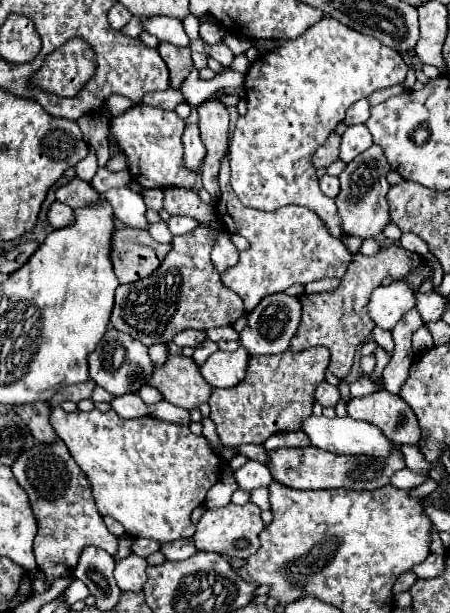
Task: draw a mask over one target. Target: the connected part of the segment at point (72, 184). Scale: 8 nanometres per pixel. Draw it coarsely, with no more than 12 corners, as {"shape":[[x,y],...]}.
{"shape":[[71,179],[55,191],[57,201],[71,209],[99,199],[87,181]]}

